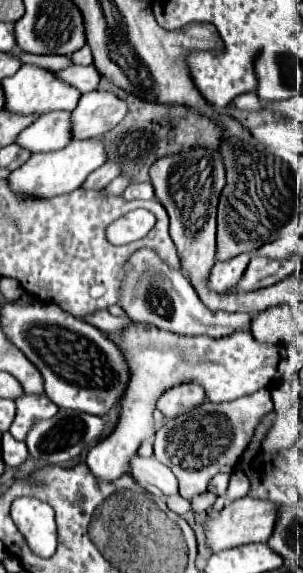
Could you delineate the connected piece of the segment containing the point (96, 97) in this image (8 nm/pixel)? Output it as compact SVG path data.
M92 91L80 97L76 111L72 111L74 139L100 137L114 129L128 113L128 103L110 91Z

